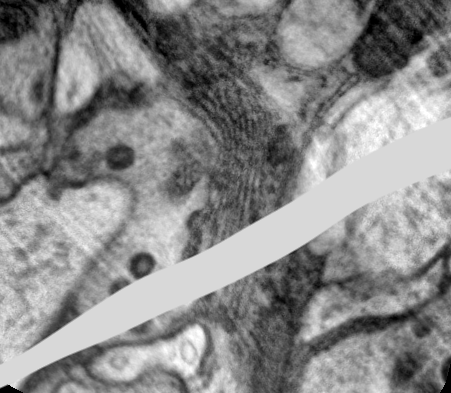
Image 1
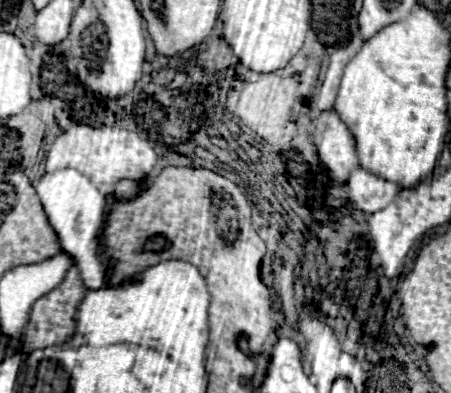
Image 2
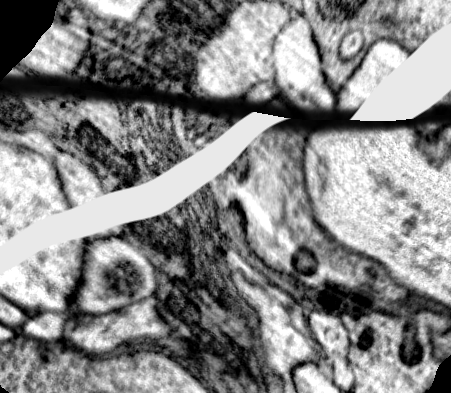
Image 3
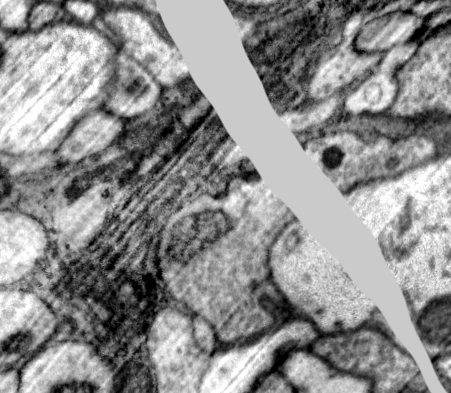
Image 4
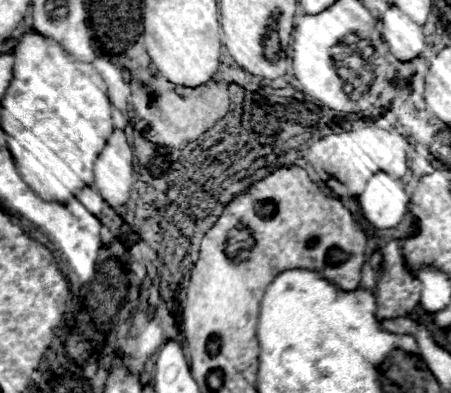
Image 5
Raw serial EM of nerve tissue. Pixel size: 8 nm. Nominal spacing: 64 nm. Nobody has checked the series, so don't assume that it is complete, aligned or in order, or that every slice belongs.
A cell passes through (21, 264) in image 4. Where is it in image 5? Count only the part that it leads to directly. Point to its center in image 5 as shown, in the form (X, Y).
(182, 29)

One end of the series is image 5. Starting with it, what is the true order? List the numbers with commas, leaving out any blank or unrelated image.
5, 1, 2, 4, 3

